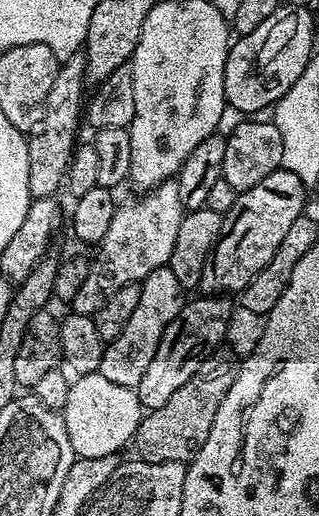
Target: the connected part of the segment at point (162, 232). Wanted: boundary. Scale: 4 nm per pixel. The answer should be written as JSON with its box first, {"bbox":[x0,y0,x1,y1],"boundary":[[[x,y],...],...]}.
{"bbox":[70,178,186,317],"boundary":[[[169,178],[157,188],[147,189],[141,196],[144,196],[141,200],[121,203],[117,207],[110,221],[110,230],[106,230],[106,238],[102,238],[95,249],[96,257],[91,257],[86,282],[82,282],[82,290],[78,290],[70,301],[72,312],[95,317],[110,297],[122,290],[122,286],[139,284],[151,272],[167,265],[170,253],[174,251],[174,238],[178,238],[178,226],[182,226],[186,211],[178,194],[178,183]]]}

